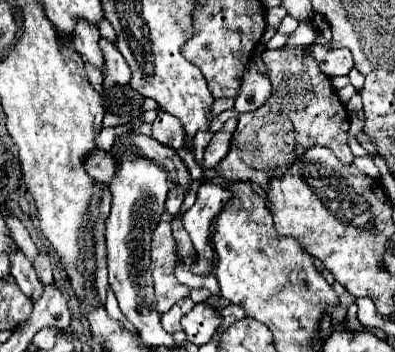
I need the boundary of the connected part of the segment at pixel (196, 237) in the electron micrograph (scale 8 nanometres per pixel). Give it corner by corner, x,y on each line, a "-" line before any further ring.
200,185
198,195
196,195
196,203
190,211
184,213
182,223
184,229
188,231
198,255
202,255
202,259
198,259
198,263
194,263
194,271
212,271
214,267
214,251
208,245
210,239
210,223
212,217
224,207
224,203
230,199
230,191
222,185

